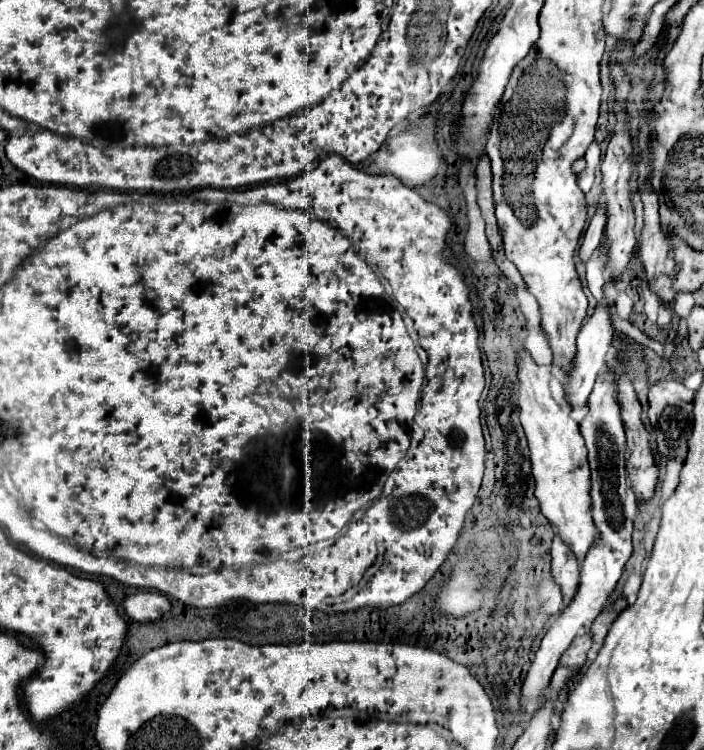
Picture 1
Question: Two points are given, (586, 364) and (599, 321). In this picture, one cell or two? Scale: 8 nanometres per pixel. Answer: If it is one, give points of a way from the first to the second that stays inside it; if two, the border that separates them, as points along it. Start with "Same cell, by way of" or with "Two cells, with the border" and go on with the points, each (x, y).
Same cell, by way of (586, 352)

